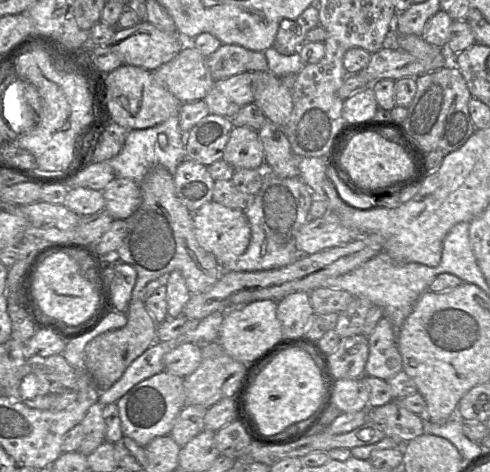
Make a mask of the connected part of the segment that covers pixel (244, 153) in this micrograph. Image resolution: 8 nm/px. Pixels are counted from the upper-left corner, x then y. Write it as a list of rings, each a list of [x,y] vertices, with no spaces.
[[[234,126],[223,159],[235,169],[264,170],[265,153],[258,131]]]

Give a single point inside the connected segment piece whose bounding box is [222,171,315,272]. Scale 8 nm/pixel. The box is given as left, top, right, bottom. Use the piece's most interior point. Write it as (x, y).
(276, 213)

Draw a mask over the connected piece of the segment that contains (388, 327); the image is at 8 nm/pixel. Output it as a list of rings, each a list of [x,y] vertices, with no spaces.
[[[382,317],[368,336],[368,344],[365,375],[387,381],[403,370],[402,356],[392,324],[387,317]]]

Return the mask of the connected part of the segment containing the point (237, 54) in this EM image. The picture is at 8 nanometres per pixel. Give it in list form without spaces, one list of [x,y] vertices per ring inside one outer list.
[[[223,44],[207,57],[207,66],[212,78],[217,81],[245,72],[267,71],[268,61],[264,52]]]

